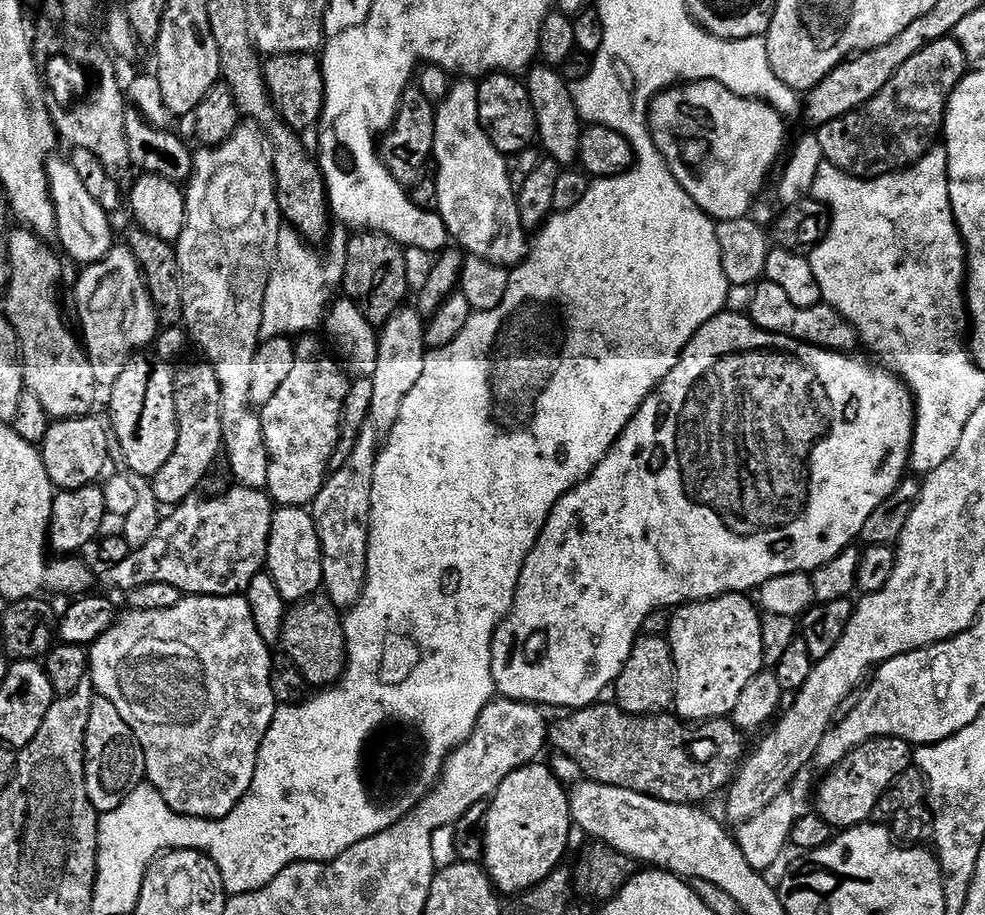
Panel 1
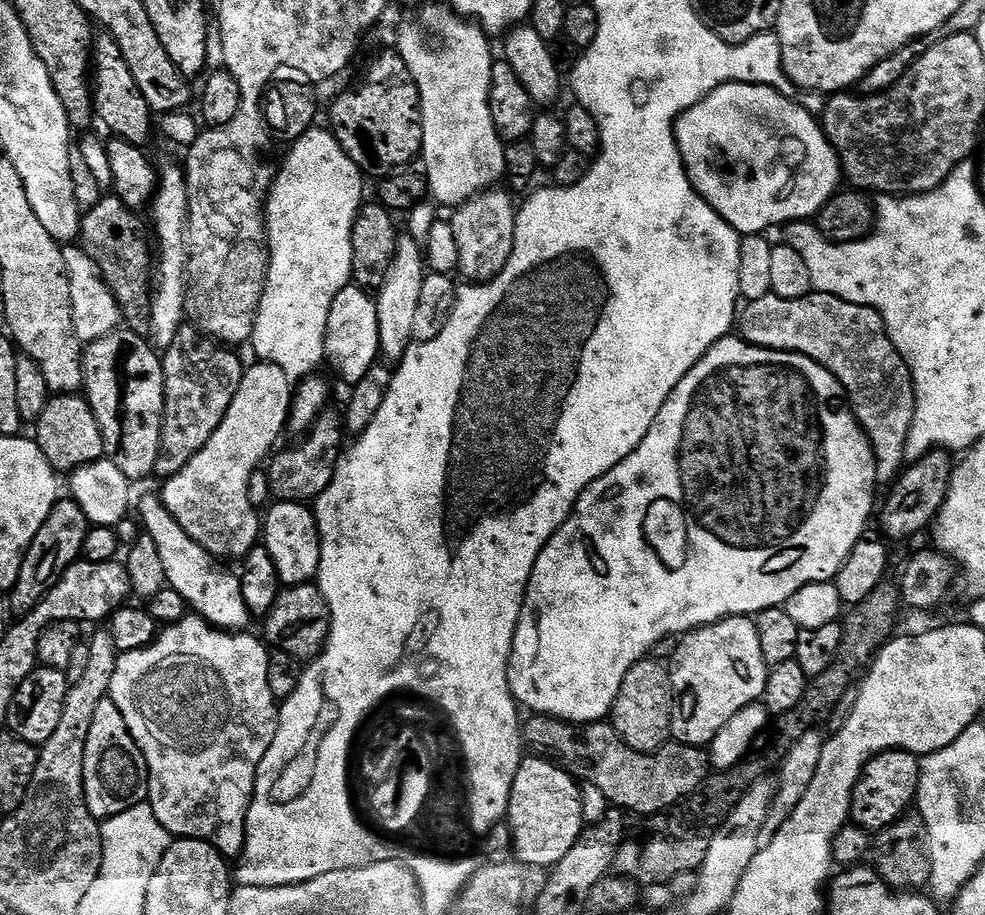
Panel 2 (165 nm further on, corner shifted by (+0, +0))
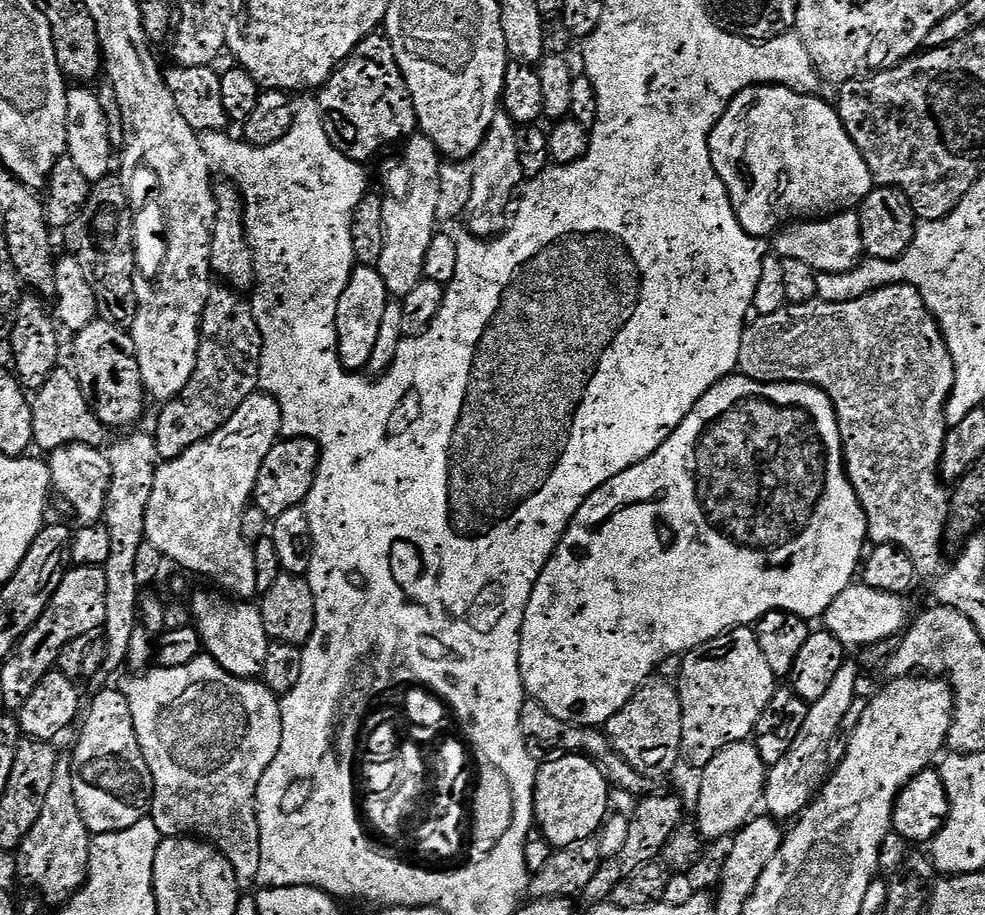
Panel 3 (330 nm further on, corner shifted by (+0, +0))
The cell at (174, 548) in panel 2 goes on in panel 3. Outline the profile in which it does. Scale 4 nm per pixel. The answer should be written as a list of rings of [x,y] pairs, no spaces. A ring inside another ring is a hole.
[[[196,592],[192,596],[192,616],[196,619],[194,627],[200,634],[207,655],[213,656],[230,674],[245,678],[259,677],[264,670],[270,643],[259,607],[252,602],[233,602],[212,592]]]

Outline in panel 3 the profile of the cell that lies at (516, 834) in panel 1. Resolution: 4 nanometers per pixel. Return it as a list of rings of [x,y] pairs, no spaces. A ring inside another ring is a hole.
[[[560,754],[541,763],[536,786],[532,789],[534,824],[556,848],[565,848],[579,840],[591,840],[608,816],[610,781],[590,758]]]

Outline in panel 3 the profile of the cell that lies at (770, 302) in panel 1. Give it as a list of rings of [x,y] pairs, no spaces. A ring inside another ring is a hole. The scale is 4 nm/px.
[[[888,284],[885,288],[878,288],[875,292],[867,292],[862,298],[850,302],[826,302],[815,298],[804,304],[789,303],[787,306],[779,308],[774,314],[757,315],[755,319],[745,327],[742,334],[738,368],[743,375],[748,376],[751,380],[778,384],[784,374],[780,368],[798,370],[826,366],[829,374],[816,374],[811,376],[810,380],[811,383],[821,387],[831,398],[836,411],[836,421],[840,427],[840,442],[844,445],[844,467],[848,474],[848,481],[852,483],[852,489],[856,492],[858,502],[866,514],[868,540],[873,545],[895,544],[896,547],[900,547],[904,544],[904,540],[920,540],[920,520],[924,520],[924,528],[936,528],[936,520],[932,520],[932,516],[928,516],[928,512],[940,512],[940,508],[948,508],[944,497],[950,492],[942,483],[938,469],[940,454],[943,451],[944,440],[947,438],[950,427],[948,419],[944,417],[944,411],[956,381],[956,371],[954,370],[954,362],[950,358],[950,350],[946,346],[944,336],[940,333],[940,325],[937,324],[936,319],[925,306],[919,290],[909,284]]]

